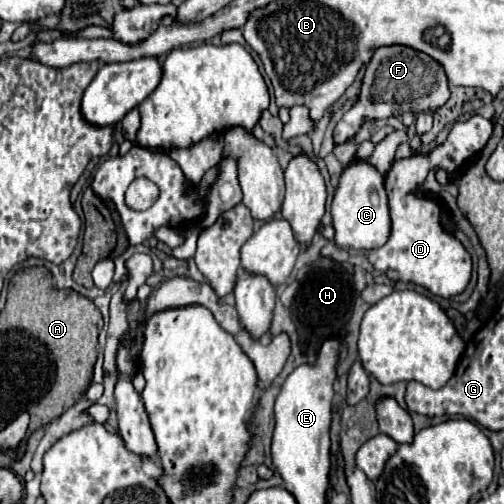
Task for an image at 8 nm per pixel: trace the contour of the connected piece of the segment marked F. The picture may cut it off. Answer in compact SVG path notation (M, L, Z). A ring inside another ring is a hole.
M384 46L378 48L366 66L364 82L360 88L360 100L354 108L350 108L342 120L336 124L334 142L342 144L352 138L366 118L378 120L388 116L400 116L402 112L434 112L448 100L448 80L442 66L432 60L428 54L416 52L406 46Z

